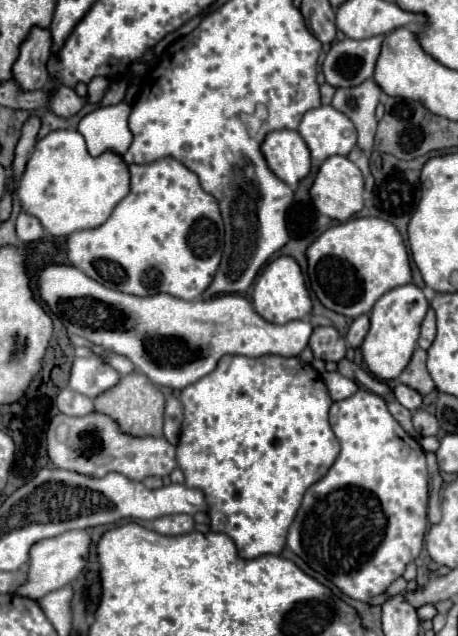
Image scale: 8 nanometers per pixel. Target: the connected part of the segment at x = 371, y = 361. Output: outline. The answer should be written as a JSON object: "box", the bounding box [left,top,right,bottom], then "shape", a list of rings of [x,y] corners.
{"box":[361,284,429,382],"shape":[[[415,284],[393,288],[377,300],[373,310],[369,312],[369,322],[371,322],[369,334],[361,346],[363,360],[375,378],[389,382],[389,380],[395,380],[405,370],[405,366],[409,364],[417,348],[419,328],[427,310],[429,310],[429,302],[423,290]]]}

